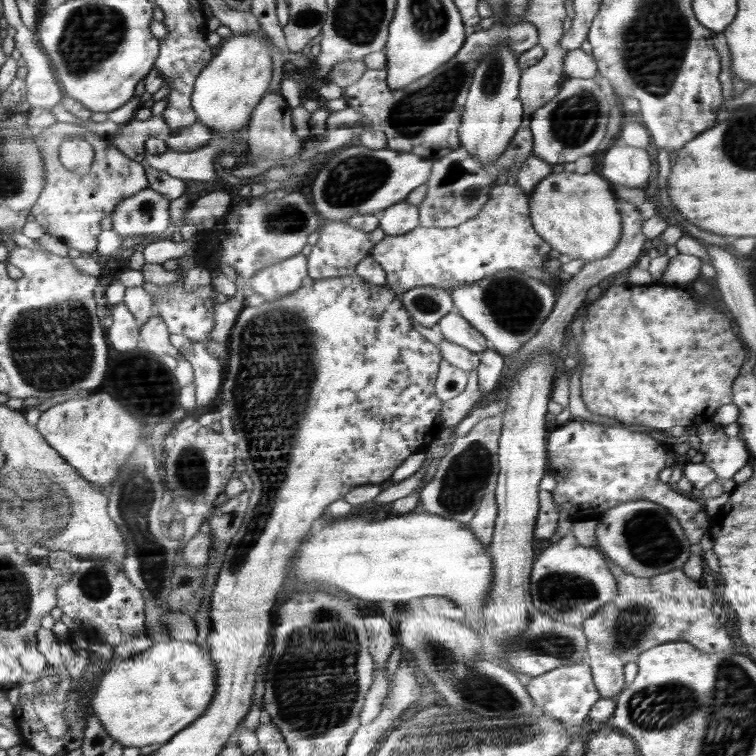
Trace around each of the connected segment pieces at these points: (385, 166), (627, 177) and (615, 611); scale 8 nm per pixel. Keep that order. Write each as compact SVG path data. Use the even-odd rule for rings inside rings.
M354 143L330 158L312 182L316 208L328 221L347 221L355 214L379 214L385 208L407 200L411 192L430 180L434 161L408 152L383 148L372 150Z
M610 145L602 153L602 172L606 180L636 188L648 182L652 160L646 150L628 145Z
M612 562L612 572L616 572L616 580L620 580L620 596L606 603L604 608L600 608L600 612L596 611L596 616L592 615L581 625L588 640L586 660L591 665L595 687L599 689L602 698L616 697L623 690L625 687L623 670L627 662L636 662L639 654L645 650L670 640L688 640L696 648L708 653L728 651L730 646L734 646L726 628L718 626L718 615L712 612L712 602L714 602L712 586L710 588L698 586L682 568L675 568L670 572L647 578L632 576L632 573L628 573L620 565Z

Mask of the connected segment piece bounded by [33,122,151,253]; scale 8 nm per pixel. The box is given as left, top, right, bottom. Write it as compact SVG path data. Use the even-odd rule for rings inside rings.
M58 122L42 134L34 136L34 140L36 140L41 148L41 163L46 163L47 166L48 184L46 185L40 200L33 208L33 215L36 220L43 225L48 234L66 240L69 247L88 253L98 250L98 242L100 242L102 234L102 220L108 218L108 216L111 217L118 204L125 198L134 196L134 194L138 194L138 192L142 192L142 190L151 187L151 180L147 175L146 168L144 168L140 161L134 160L132 157L129 157L127 153L122 152L117 148L115 143L108 142L108 140L102 140L102 138L96 136L94 132L90 132L90 130L86 129L85 124L80 126L74 123ZM77 136L87 138L93 144L93 147L97 152L93 168L90 170L89 174L75 172L66 168L61 159L62 145L67 139Z

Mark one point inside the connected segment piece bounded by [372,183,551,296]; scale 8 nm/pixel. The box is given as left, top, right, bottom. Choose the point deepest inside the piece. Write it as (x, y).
(501, 236)

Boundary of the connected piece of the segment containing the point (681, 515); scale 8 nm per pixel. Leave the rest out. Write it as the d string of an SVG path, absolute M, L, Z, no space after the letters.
M570 418L563 425L555 425L548 447L551 461L548 472L557 482L552 490L556 508L566 510L573 522L580 522L598 520L606 510L629 500L656 501L679 520L687 539L698 547L708 528L709 514L702 502L686 498L686 494L682 496L668 483L660 481L658 474L664 468L674 466L672 450L664 450L660 444L649 434L608 425L605 419L594 422L592 419Z

